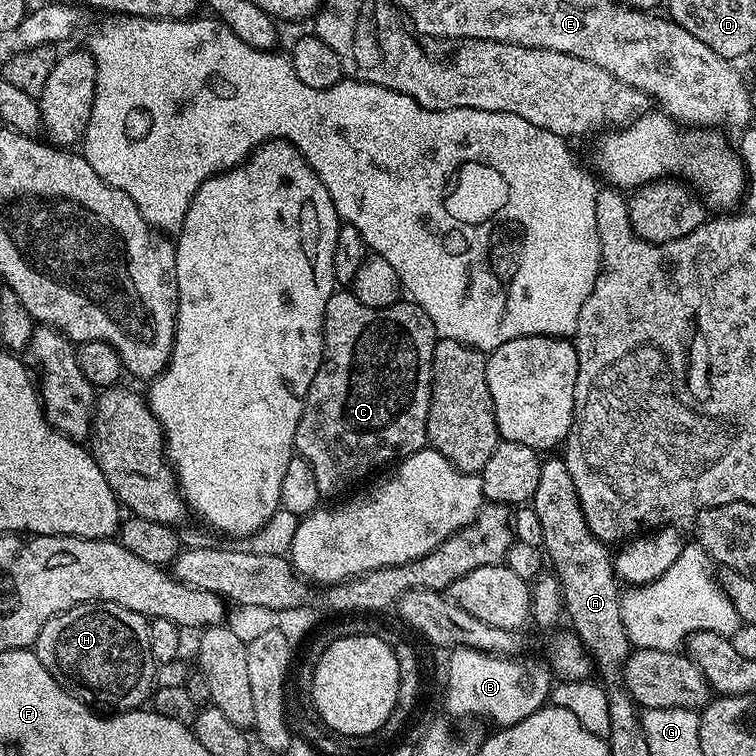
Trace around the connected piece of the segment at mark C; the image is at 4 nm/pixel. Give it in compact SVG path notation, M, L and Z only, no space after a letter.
M351 290L333 291L330 302L326 302L324 311L324 360L310 382L310 390L304 400L302 418L298 422L295 447L298 455L306 458L306 462L310 462L311 468L314 469L314 478L318 482L321 497L336 496L339 492L346 491L355 480L362 479L367 472L372 472L375 468L382 467L383 464L391 465L426 447L428 444L428 411L432 401L432 355L437 339L434 322L430 322L426 310L422 310L416 304L401 302L389 308L362 306L362 302L358 302L358 298Z

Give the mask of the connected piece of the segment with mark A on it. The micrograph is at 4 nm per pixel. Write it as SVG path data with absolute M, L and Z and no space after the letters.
M562 458L545 459L541 463L538 474L538 490L534 490L530 506L534 510L534 514L538 514L539 520L542 521L543 551L550 561L551 571L560 583L562 608L566 613L566 620L568 616L569 622L572 623L569 624L571 631L576 633L577 638L588 649L598 672L601 672L608 680L619 681L630 651L628 635L622 626L622 610L620 609L622 584L616 574L613 553L611 551L608 553L609 545L593 534L582 514L580 499L574 490L574 478L570 478L570 470Z

